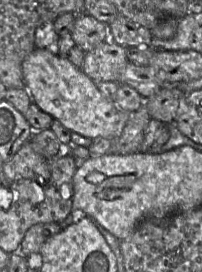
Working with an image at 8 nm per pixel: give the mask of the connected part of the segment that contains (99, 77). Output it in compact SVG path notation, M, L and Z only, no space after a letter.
M107 39L85 53L81 70L95 83L101 81L118 83L120 75L128 63L126 47Z

